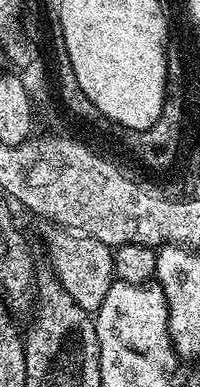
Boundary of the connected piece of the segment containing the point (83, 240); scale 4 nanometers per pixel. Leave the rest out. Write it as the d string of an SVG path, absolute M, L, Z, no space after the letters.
M58 226L48 229L43 240L47 243L47 256L51 259L50 271L54 279L67 291L69 298L77 302L77 306L92 314L98 312L101 302L105 302L105 294L109 294L109 286L116 281L113 266L115 254L111 245L97 242L97 238L85 236L82 232L73 232Z

